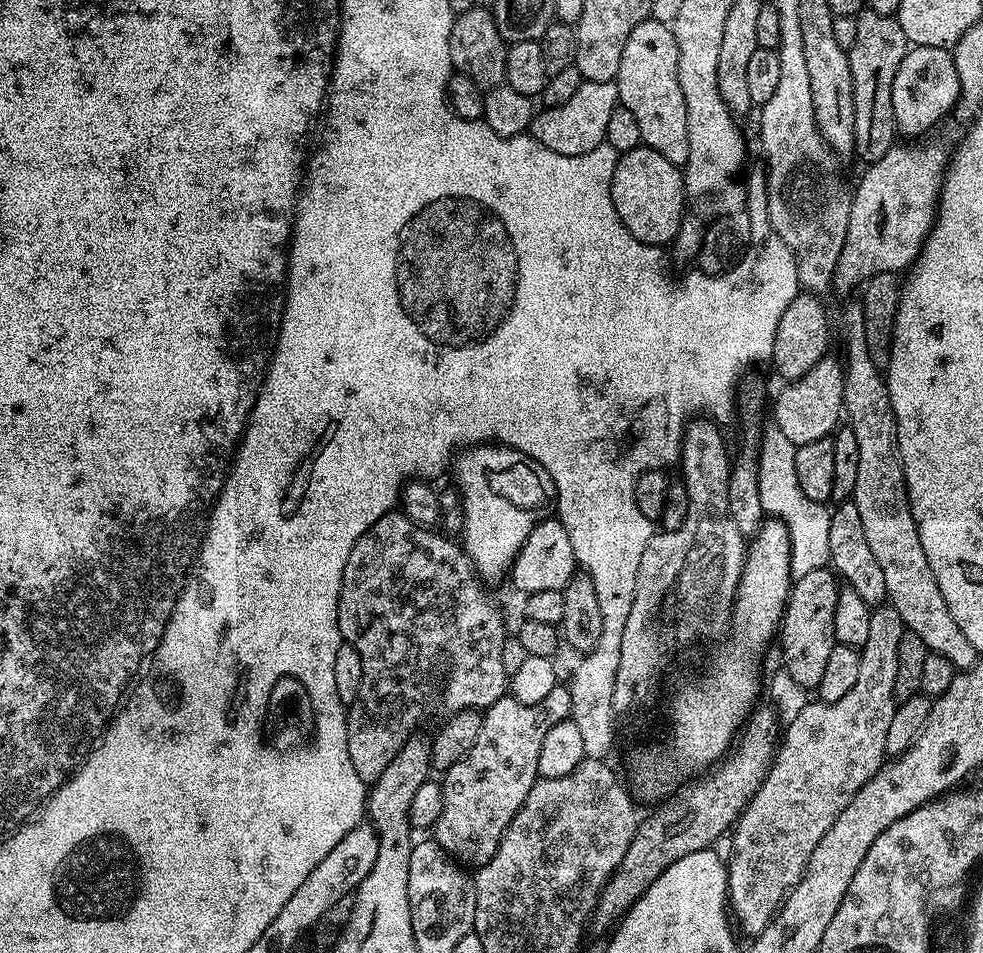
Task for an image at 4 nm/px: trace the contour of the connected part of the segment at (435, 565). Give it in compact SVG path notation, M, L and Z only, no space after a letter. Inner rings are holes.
M403 511L387 512L382 518L378 518L378 522L374 522L374 526L370 526L370 530L366 530L366 534L362 534L362 538L358 538L358 542L354 546L354 550L350 550L350 558L346 562L344 584L340 587L340 597L338 598L338 630L341 641L354 646L354 650L358 650L358 658L362 658L362 686L358 701L358 708L361 708L361 712L349 711L347 713L348 749L350 750L350 762L354 762L354 770L358 770L358 778L362 778L362 782L366 786L371 786L381 779L386 766L390 766L390 762L394 762L394 758L406 746L408 740L413 739L415 732L412 731L423 722L424 715L427 714L428 707L431 706L432 699L436 696L436 687L439 686L440 680L444 683L440 692L444 695L444 704L448 707L449 713L461 712L467 708L486 710L491 704L501 700L510 688L510 672L509 669L504 669L504 616L500 613L495 598L483 588L485 585L482 583L476 567L472 565L472 559L468 557L463 547L455 539L449 538L439 531L437 533L432 531L436 530L416 524L409 516L405 516ZM435 668L444 672L441 674L440 680L436 677Z

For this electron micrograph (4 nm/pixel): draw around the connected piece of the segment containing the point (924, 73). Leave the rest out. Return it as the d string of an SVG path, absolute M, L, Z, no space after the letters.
M934 46L909 47L898 74L894 74L894 118L899 135L916 138L919 132L928 132L936 120L953 111L960 98L960 79L949 49Z

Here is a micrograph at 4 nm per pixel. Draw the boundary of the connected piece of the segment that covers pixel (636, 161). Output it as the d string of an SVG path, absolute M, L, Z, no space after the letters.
M641 146L621 155L612 179L612 197L618 218L622 218L624 228L634 238L657 246L675 241L686 211L684 174L677 165L666 162L658 150Z

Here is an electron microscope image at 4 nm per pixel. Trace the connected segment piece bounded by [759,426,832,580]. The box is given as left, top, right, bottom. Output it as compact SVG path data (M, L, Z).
M768 426L765 432L762 432L762 447L760 448L760 482L759 489L762 490L762 506L769 517L779 518L786 526L790 534L790 574L793 580L804 577L810 570L829 567L830 564L830 518L832 517L829 505L827 503L819 504L806 494L802 494L802 486L798 486L798 470L794 470L794 454L797 445L782 434L774 426Z

